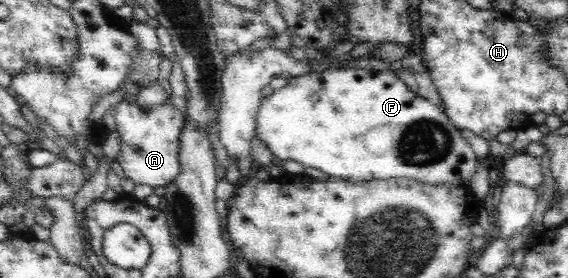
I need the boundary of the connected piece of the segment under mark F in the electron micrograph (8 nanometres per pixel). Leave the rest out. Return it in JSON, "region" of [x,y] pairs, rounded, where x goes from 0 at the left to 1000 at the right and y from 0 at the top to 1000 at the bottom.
{"region":[[[611,237],[597,252],[570,252],[569,259],[537,263],[525,277],[514,277],[507,299],[495,320],[484,324],[470,356],[463,356],[463,381],[456,396],[451,439],[451,471],[456,489],[472,518],[481,543],[488,579],[496,586],[504,576],[523,576],[530,583],[537,604],[562,604],[574,629],[597,633],[611,640],[618,651],[650,655],[651,647],[681,647],[685,640],[699,640],[702,633],[725,633],[738,647],[752,647],[754,655],[778,655],[790,647],[812,647],[822,655],[826,633],[836,612],[836,550],[833,529],[817,500],[815,475],[805,460],[794,435],[775,378],[752,360],[745,345],[738,345],[727,331],[718,302],[713,302],[695,263],[674,252],[660,252],[658,245],[629,245],[625,237]]]}

